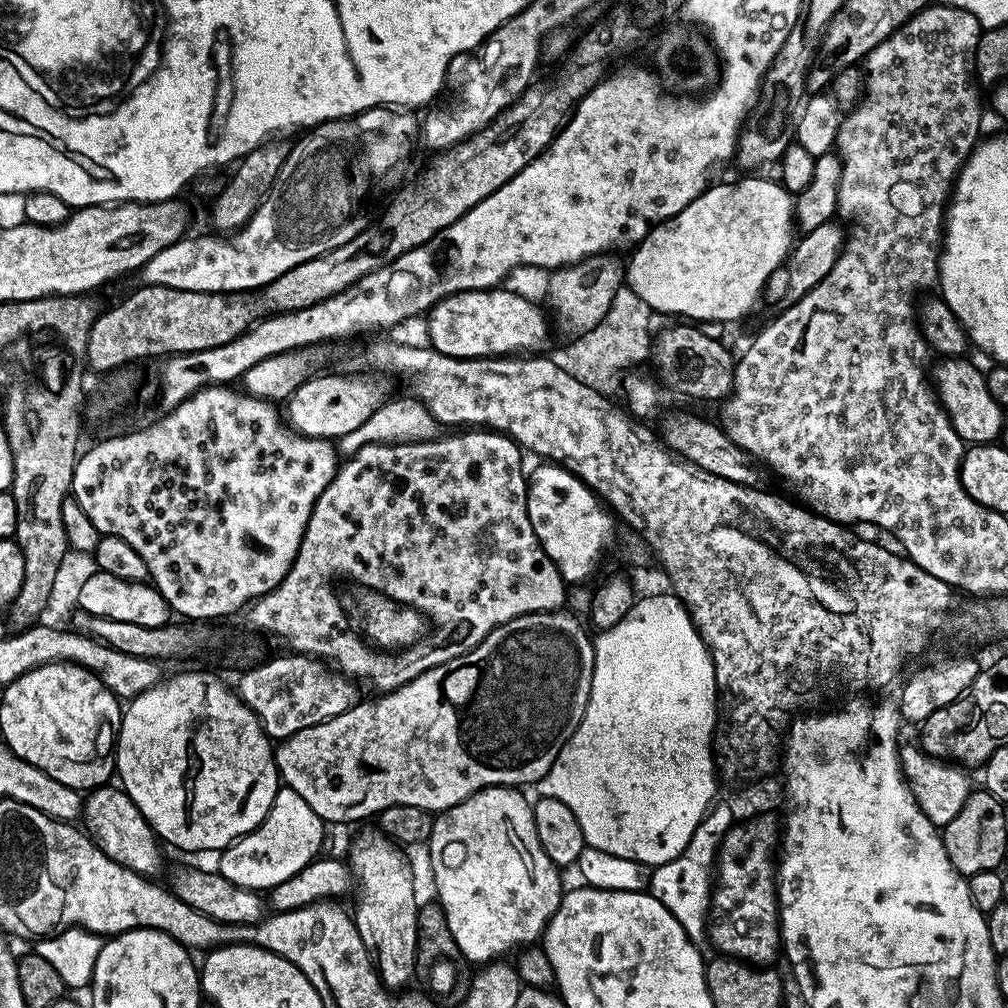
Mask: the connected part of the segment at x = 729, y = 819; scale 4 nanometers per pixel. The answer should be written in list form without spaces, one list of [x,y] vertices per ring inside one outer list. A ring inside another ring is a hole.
[[[717,801],[698,824],[693,837],[687,843],[686,850],[678,858],[660,864],[651,871],[648,891],[666,907],[666,910],[674,914],[674,918],[681,922],[692,944],[699,948],[708,940],[708,913],[714,891],[717,856],[724,843],[724,836],[734,826],[735,820],[727,801]]]

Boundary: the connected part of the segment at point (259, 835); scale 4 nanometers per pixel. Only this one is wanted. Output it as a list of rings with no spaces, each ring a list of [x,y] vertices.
[[[281,786],[274,798],[274,806],[268,816],[250,834],[235,840],[230,847],[219,853],[221,876],[234,882],[236,888],[271,890],[277,888],[286,878],[294,878],[321,855],[325,847],[326,824],[306,806],[302,794],[287,786]]]

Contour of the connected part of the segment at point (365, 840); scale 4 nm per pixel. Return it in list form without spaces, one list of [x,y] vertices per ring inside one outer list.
[[[374,830],[355,837],[350,851],[350,867],[358,892],[360,888],[360,901],[354,907],[356,929],[362,934],[362,942],[372,956],[384,987],[397,990],[410,983],[412,975],[418,972],[418,893],[408,857],[384,832]]]

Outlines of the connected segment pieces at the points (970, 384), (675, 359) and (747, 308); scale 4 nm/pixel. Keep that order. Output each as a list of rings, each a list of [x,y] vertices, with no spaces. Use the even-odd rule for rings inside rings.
[[[944,358],[934,368],[934,387],[944,409],[948,411],[954,430],[965,445],[991,444],[999,441],[1000,431],[1004,428],[1005,409],[994,398],[986,386],[986,375],[979,372],[968,358]]]
[[[680,322],[677,328],[668,328],[664,333],[657,335],[654,347],[651,349],[650,364],[656,367],[655,375],[662,381],[665,389],[673,388],[680,396],[689,396],[692,400],[723,401],[731,393],[734,374],[736,373],[736,360],[728,353],[724,344],[719,344],[712,336],[707,336],[699,327],[688,322]]]
[[[748,174],[745,175],[748,176],[745,178],[745,180],[740,180],[737,182],[737,184],[716,184],[713,183],[711,186],[707,188],[702,195],[700,195],[698,198],[694,200],[694,202],[690,203],[689,206],[686,206],[685,210],[682,210],[675,216],[674,219],[667,222],[667,224],[660,224],[658,227],[652,228],[650,234],[647,235],[647,237],[640,243],[640,245],[637,245],[635,250],[631,253],[631,260],[630,262],[627,261],[626,267],[625,267],[625,283],[626,286],[633,291],[640,300],[642,300],[645,304],[647,304],[650,308],[650,310],[653,313],[658,314],[658,312],[662,314],[670,314],[672,316],[680,316],[676,318],[683,318],[690,322],[695,322],[701,325],[704,324],[728,324],[731,322],[731,320],[740,320],[743,318],[743,316],[748,316],[751,314],[752,311],[756,308],[756,303],[760,300],[760,295],[764,292],[764,287],[768,284],[768,279],[771,278],[772,275],[775,274],[776,271],[783,269],[785,267],[786,261],[788,258],[792,255],[792,251],[794,249],[794,235],[792,236],[792,228],[794,232],[794,196],[793,193],[787,192],[785,190],[783,183],[777,182],[775,179],[772,180],[763,180],[762,177],[760,177],[760,174]]]

